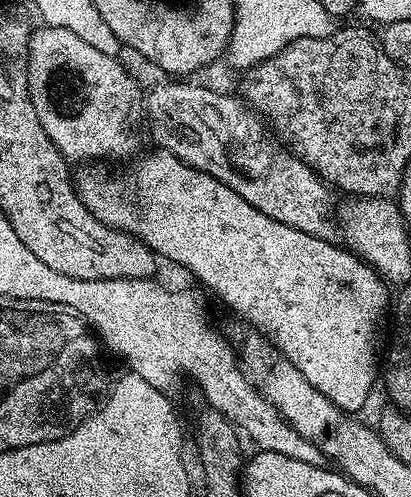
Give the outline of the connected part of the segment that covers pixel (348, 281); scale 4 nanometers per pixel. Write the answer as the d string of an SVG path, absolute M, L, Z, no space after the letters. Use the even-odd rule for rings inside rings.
M155 149L152 152L152 155L141 156L142 154L140 154L134 160L136 163L132 165L127 179L118 179L115 175L94 175L91 171L85 172L81 177L78 176L75 179L75 189L79 192L85 207L105 226L116 227L119 231L127 231L138 237L150 251L155 252L160 260L168 259L169 262L184 267L189 274L196 275L229 310L236 311L251 326L248 328L266 336L319 393L325 394L325 397L341 410L357 413L355 411L363 408L368 401L375 381L377 339L385 313L387 311L388 314L391 305L391 295L387 293L389 289L386 282L376 274L372 267L348 248L342 246L339 248L335 246L338 244L332 240L313 237L312 234L303 233L299 229L293 229L292 226L282 225L281 222L266 217L265 213L261 213L253 205L249 205L249 201L245 201L245 197L241 197L236 191L229 189L229 185L217 181L217 177L211 177L209 173L190 167L185 161L181 161L168 151Z

